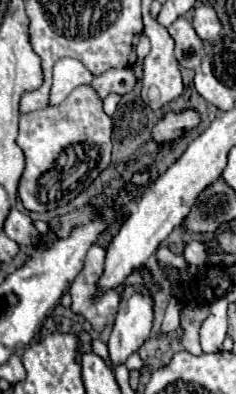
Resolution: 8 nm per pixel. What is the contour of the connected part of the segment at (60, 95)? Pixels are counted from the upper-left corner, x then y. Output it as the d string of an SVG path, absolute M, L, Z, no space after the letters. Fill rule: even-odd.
M75 58L59 60L53 68L53 88L49 92L49 106L61 104L71 94L73 88L89 84L91 80L93 80L91 72L87 72L87 68L79 64L79 60Z

